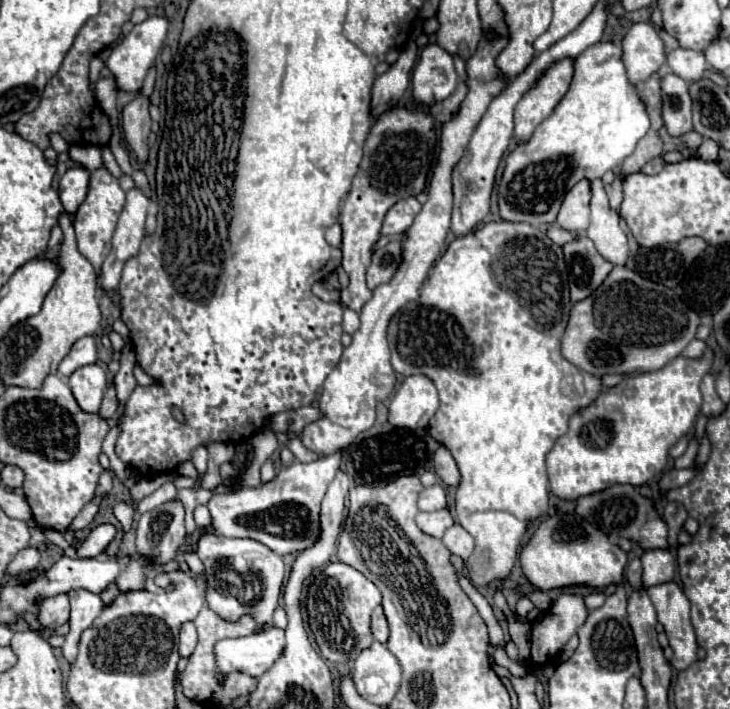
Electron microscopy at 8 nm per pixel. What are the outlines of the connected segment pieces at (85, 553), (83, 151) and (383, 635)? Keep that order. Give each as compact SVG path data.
M99 523L95 525L77 545L77 555L79 559L91 559L107 551L109 543L115 539L117 527L111 523Z
M73 145L73 147L69 149L69 155L71 155L73 161L81 163L81 165L87 167L89 171L103 167L101 151L99 151L97 145Z
M381 605L375 607L375 611L373 611L371 631L373 631L373 637L379 643L387 643L387 639L389 639L389 627L387 627L387 619L385 619L385 613L383 613L383 607Z

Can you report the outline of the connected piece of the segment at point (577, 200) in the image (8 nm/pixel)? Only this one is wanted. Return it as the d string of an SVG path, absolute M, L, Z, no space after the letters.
M587 179L579 181L563 199L561 211L557 215L557 225L567 231L585 231L589 227L589 201L591 183Z

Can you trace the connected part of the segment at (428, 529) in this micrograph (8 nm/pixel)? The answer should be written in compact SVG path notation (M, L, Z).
M447 509L417 515L417 527L431 537L441 537L451 525L453 525L453 517L449 515Z

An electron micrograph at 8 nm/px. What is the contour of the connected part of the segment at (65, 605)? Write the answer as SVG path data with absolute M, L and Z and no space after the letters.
M61 593L55 597L43 599L37 617L39 617L41 625L49 627L49 629L57 629L63 623L67 623L69 621L69 599L67 599L67 595Z

